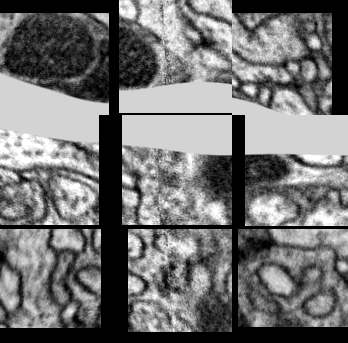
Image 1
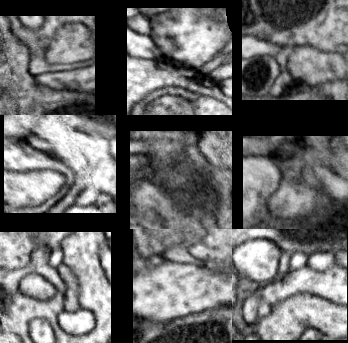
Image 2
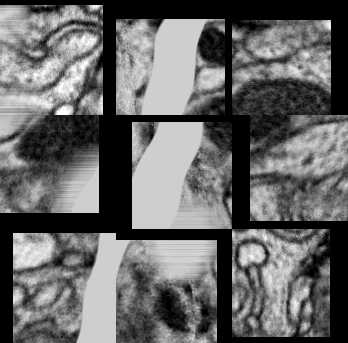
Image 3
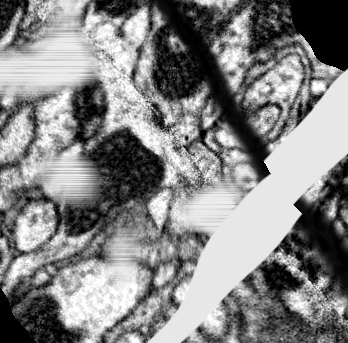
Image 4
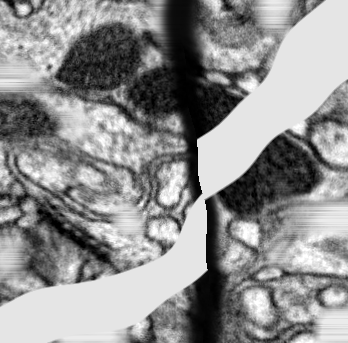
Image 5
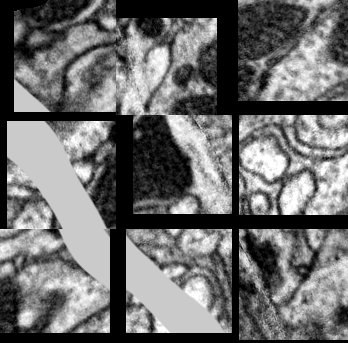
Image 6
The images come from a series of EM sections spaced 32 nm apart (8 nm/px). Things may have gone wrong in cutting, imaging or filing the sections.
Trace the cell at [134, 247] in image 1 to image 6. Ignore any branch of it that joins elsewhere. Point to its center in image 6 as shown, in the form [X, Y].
[259, 203]

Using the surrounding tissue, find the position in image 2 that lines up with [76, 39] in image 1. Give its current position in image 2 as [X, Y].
[274, 13]

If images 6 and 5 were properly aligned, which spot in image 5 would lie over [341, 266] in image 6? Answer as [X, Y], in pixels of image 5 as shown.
[174, 336]

